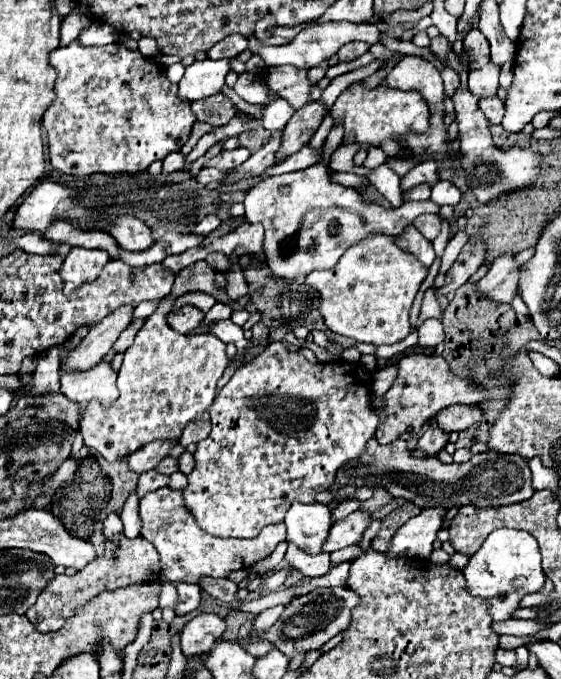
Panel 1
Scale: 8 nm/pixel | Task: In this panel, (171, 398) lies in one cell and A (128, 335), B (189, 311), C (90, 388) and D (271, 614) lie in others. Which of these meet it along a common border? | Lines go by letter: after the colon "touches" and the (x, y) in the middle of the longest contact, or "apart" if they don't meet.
A: touches (135, 336)
B: touches (172, 327)
C: touches (118, 395)
D: apart

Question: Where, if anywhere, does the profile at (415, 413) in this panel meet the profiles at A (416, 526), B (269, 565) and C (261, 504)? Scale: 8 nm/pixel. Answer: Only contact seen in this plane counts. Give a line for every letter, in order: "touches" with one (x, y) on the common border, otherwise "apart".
A: apart
B: apart
C: touches (369, 405)

